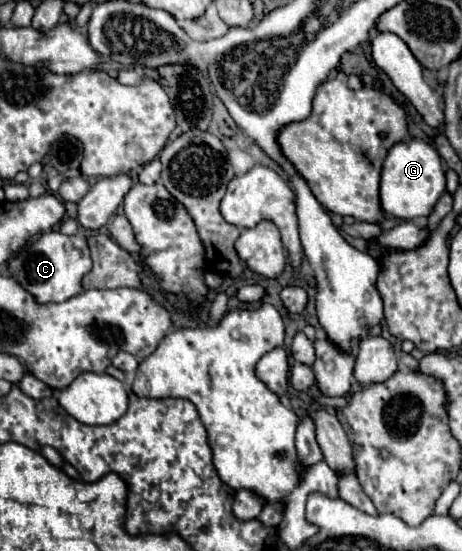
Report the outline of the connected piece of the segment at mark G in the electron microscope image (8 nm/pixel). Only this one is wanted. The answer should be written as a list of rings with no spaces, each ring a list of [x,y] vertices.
[[[423,140],[395,144],[383,164],[381,174],[381,210],[399,220],[429,216],[439,196],[445,192],[445,172],[437,150]]]

